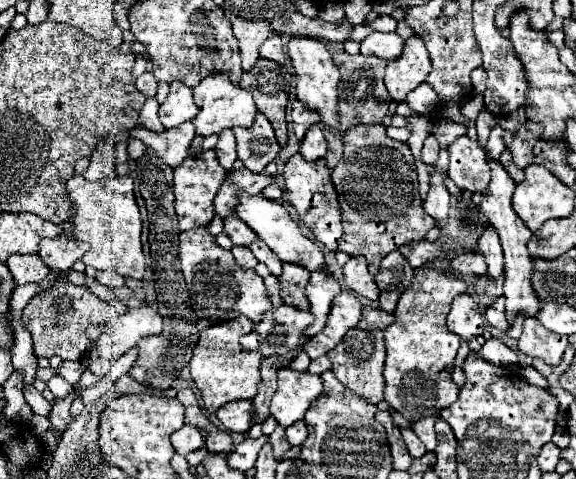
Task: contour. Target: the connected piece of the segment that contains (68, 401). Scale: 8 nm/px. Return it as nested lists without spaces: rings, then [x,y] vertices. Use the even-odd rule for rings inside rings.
[[[72,391],[64,399],[54,399],[52,409],[50,409],[50,421],[52,421],[52,429],[54,431],[60,431],[60,433],[66,431],[68,423],[72,421],[72,417],[70,417],[70,405],[72,405],[72,401],[76,397],[78,397],[76,391]]]

